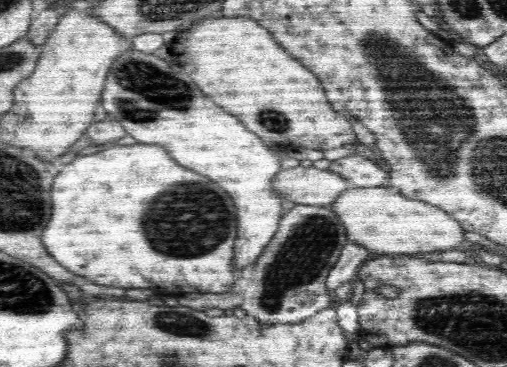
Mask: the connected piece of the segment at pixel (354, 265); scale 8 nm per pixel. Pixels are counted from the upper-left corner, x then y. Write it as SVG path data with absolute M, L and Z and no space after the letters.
M349 241L340 252L336 265L330 269L327 290L334 293L340 285L356 279L358 268L368 259L370 251Z

